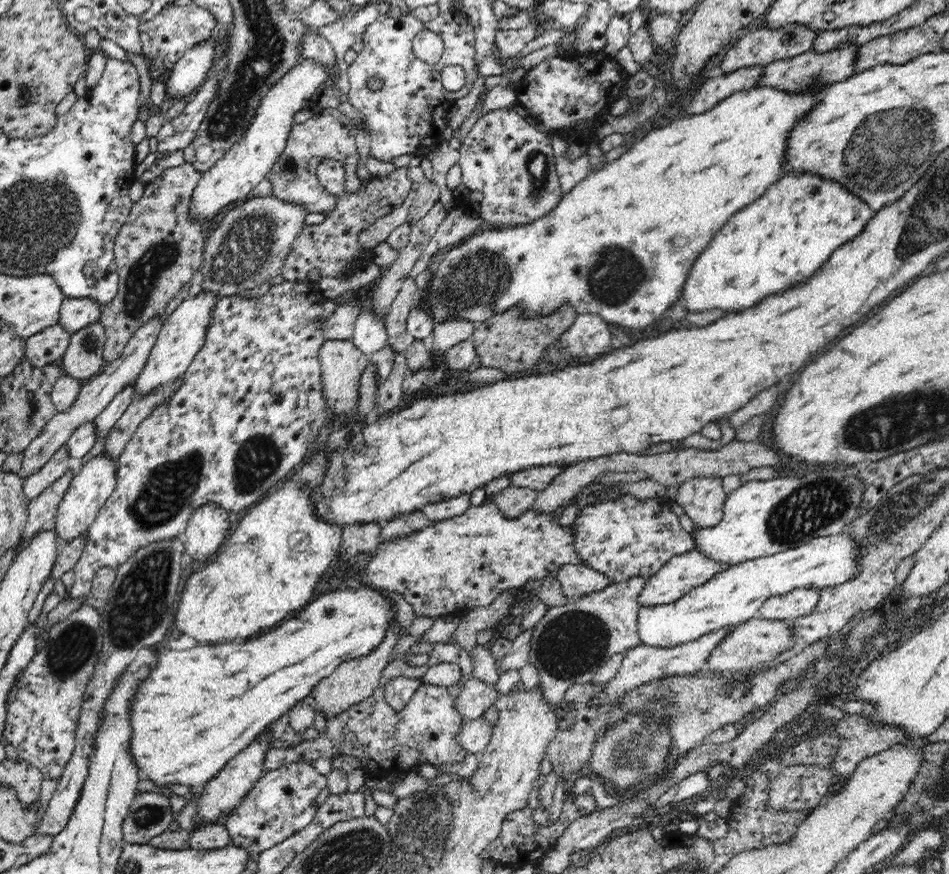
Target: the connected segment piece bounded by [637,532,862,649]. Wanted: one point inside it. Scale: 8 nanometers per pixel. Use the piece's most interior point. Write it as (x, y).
(735, 595)

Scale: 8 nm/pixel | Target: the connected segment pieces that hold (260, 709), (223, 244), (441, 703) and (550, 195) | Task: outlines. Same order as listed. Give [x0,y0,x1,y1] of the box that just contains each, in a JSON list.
[[128,585,396,789],[200,194,309,297],[265,641,472,783],[459,107,564,229]]

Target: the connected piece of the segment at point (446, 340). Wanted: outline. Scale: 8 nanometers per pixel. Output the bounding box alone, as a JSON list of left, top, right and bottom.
[433,319,476,354]

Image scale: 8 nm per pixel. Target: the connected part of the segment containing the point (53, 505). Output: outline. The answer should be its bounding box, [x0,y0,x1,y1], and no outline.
[20,470,73,541]

